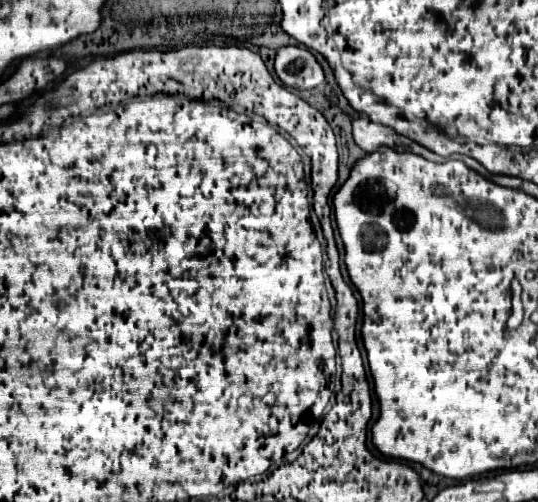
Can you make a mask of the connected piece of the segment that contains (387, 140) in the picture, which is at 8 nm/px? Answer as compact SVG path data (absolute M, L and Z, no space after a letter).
M357 116L353 120L353 138L365 152L373 152L377 146L387 144L387 146L391 146L391 148L395 148L399 152L409 150L409 152L419 154L419 156L423 156L427 160L433 160L433 162L443 162L445 160L439 154L433 154L431 150L427 150L425 146L419 146L411 138L405 138L403 134L397 134L393 128L375 124L365 116Z

